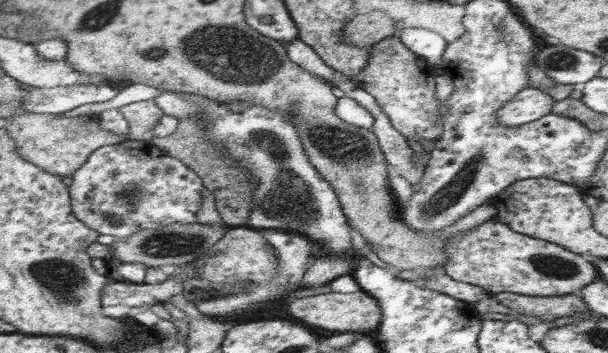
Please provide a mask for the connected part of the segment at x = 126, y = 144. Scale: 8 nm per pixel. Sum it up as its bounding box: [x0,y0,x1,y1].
[69,140,203,240]

